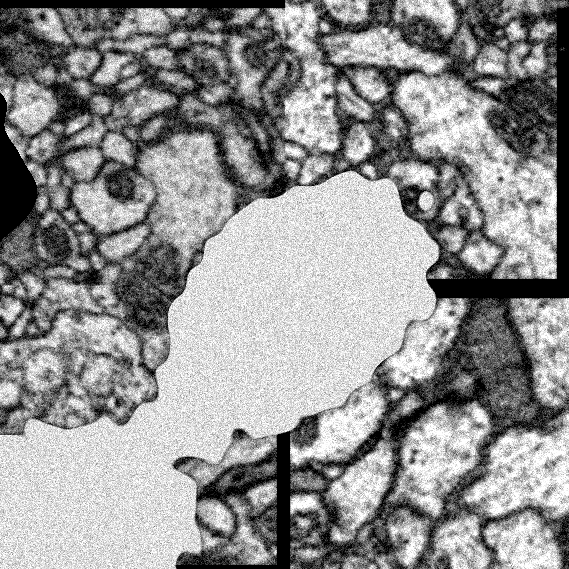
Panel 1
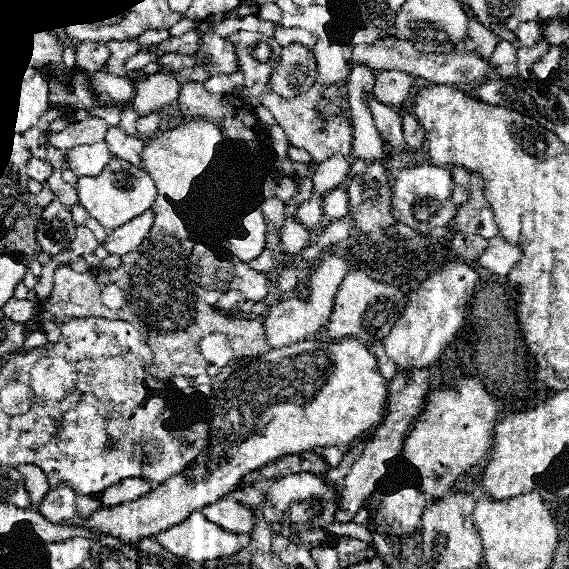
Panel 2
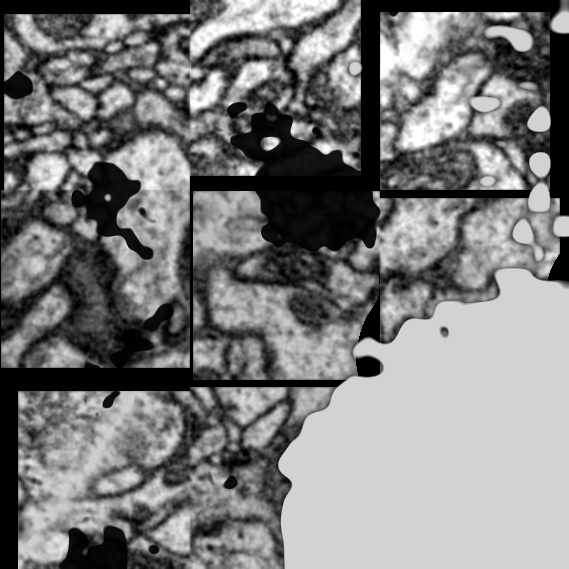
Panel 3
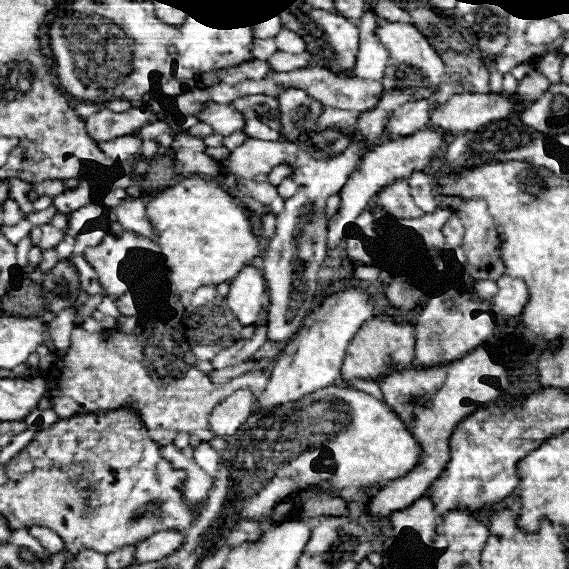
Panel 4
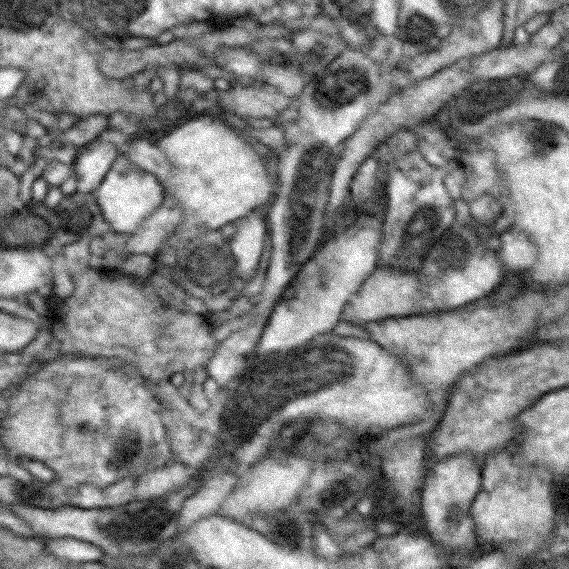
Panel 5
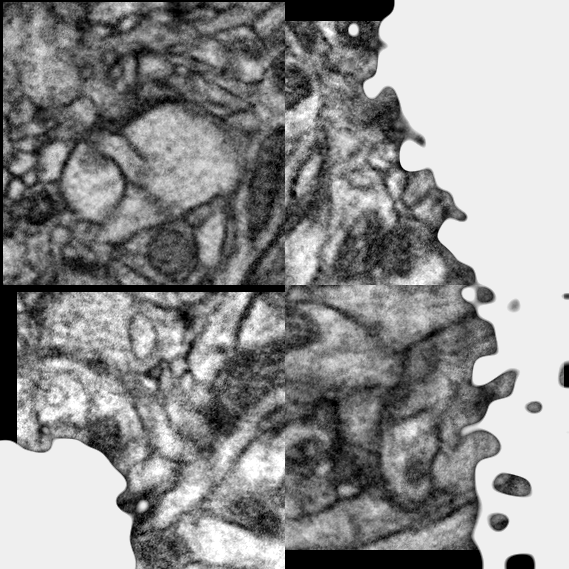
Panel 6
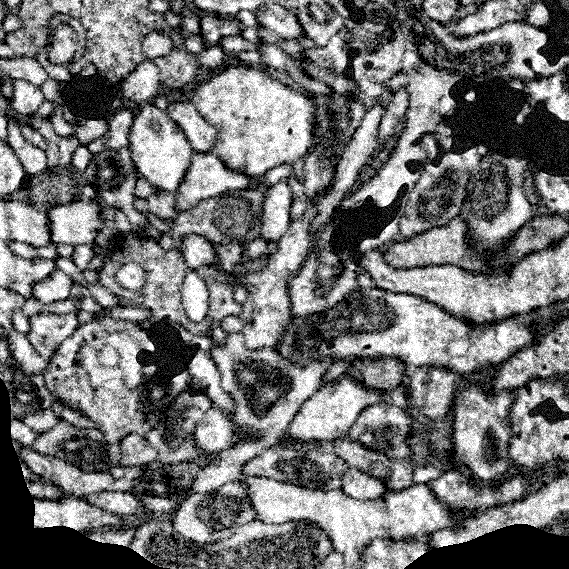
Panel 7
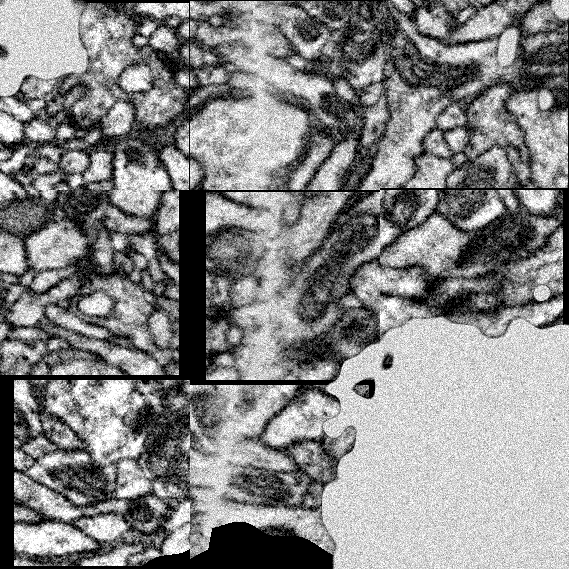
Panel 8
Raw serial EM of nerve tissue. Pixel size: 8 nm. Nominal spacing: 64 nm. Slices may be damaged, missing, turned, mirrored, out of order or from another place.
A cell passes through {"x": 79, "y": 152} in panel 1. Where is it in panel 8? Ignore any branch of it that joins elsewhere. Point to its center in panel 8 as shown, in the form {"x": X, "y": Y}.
{"x": 102, "y": 162}

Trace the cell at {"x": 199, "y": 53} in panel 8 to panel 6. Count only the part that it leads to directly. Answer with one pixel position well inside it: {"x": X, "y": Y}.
{"x": 151, "y": 68}

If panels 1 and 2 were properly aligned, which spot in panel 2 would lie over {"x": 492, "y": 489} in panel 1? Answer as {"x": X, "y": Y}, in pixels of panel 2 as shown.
{"x": 487, "y": 476}

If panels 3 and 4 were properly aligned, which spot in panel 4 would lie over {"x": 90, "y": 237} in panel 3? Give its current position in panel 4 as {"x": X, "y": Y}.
{"x": 506, "y": 313}

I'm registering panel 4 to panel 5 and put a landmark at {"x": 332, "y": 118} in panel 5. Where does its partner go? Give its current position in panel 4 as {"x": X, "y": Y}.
{"x": 325, "y": 171}

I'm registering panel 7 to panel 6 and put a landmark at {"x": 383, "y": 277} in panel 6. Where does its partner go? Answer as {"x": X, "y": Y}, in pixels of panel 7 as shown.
{"x": 467, "y": 222}

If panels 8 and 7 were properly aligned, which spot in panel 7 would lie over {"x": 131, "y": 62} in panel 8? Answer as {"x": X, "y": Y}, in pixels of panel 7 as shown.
{"x": 151, "y": 27}

